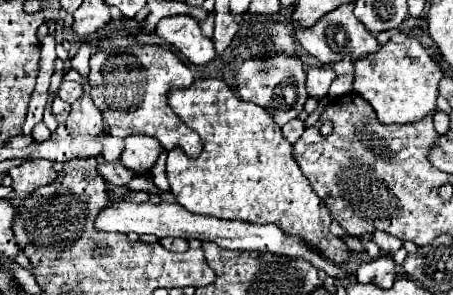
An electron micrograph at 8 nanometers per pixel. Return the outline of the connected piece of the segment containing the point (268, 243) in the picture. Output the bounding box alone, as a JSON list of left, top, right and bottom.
[96,201,344,277]

